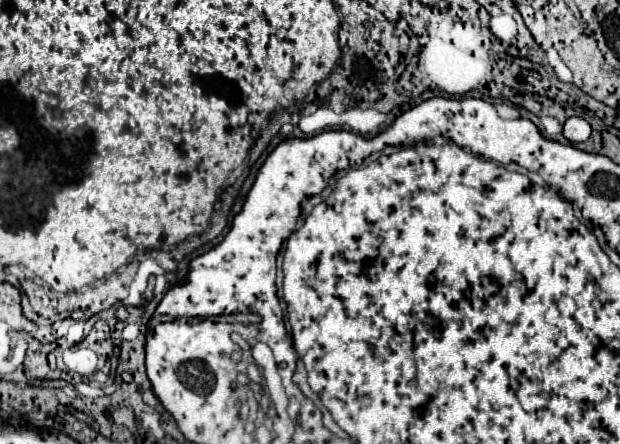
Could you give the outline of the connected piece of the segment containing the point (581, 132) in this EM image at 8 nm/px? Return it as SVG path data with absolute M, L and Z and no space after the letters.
M569 118L563 124L563 136L569 142L585 142L591 136L591 126L583 118Z

